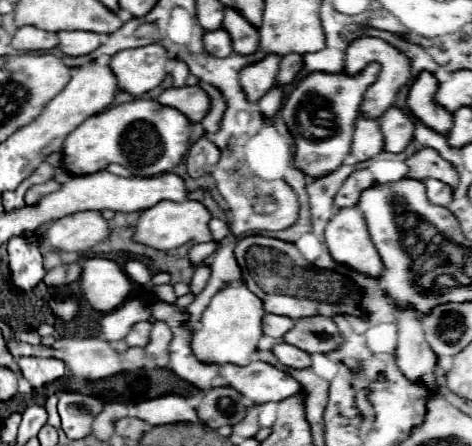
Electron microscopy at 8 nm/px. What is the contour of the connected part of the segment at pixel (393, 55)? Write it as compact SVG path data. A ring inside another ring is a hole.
M363 35L363 37L359 37L359 39L355 39L355 41L349 43L349 47L347 47L347 59L345 59L345 71L347 71L349 75L359 73L359 71L361 71L367 63L371 63L371 61L381 63L381 71L379 71L379 75L377 75L377 81L367 89L365 99L363 99L363 105L361 105L361 111L363 111L363 115L367 115L367 117L379 119L379 117L393 105L393 101L395 101L399 89L411 79L411 61L409 61L409 57L403 55L399 49L395 49L393 45L389 45L387 41L377 39L377 37L367 37L367 35Z

